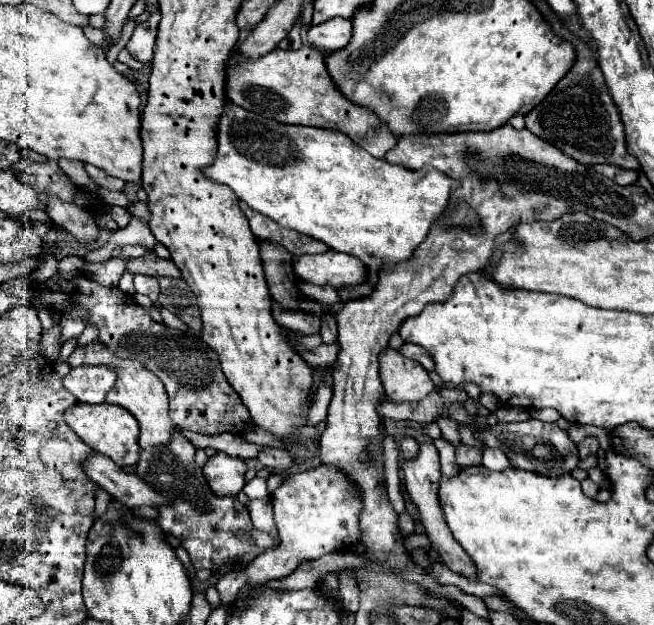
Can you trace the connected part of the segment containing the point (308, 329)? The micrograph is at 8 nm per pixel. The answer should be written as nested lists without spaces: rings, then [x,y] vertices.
[[[276,304],[272,308],[272,312],[276,316],[276,322],[284,328],[290,328],[300,334],[318,334],[320,332],[320,322],[314,322],[312,314],[308,314],[308,312],[292,314],[288,310],[280,310],[280,306],[276,306]]]

